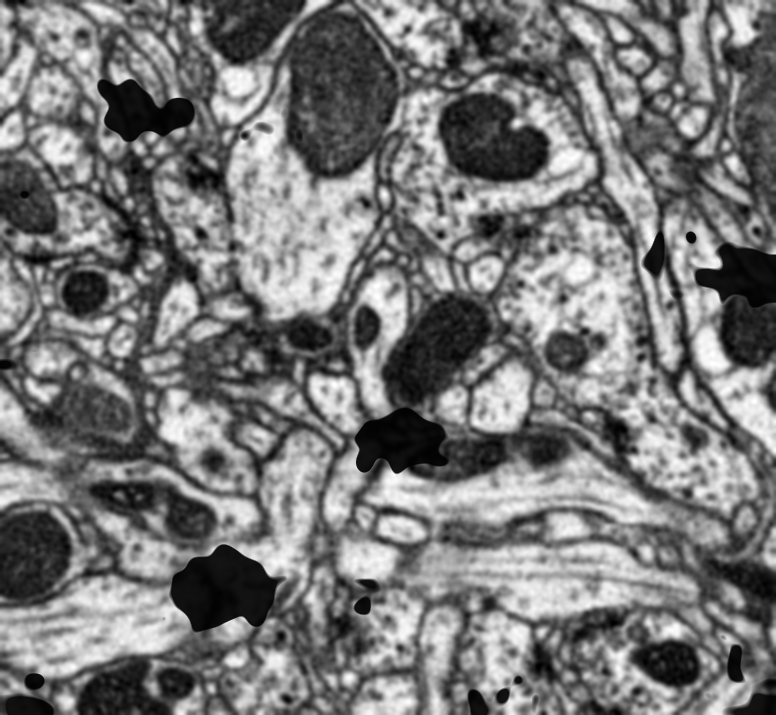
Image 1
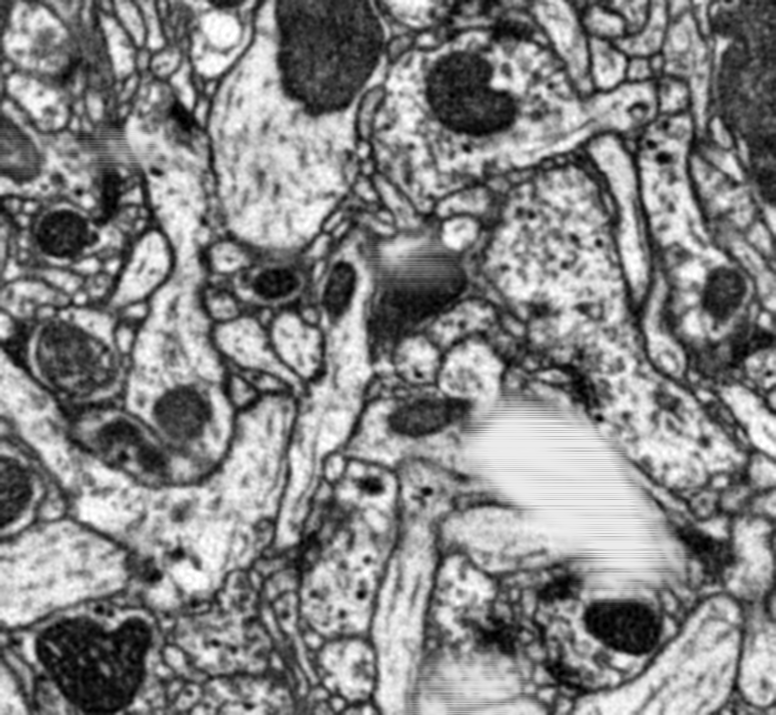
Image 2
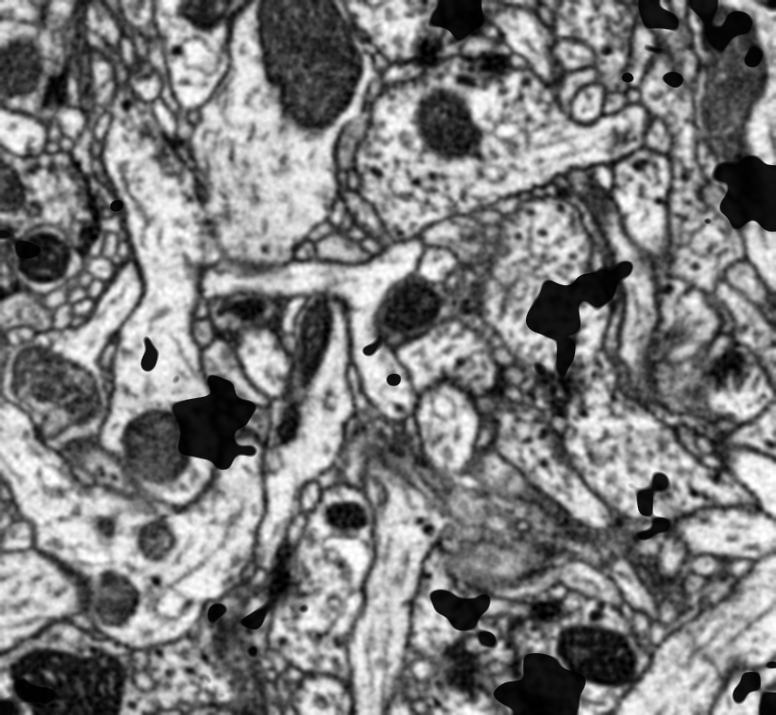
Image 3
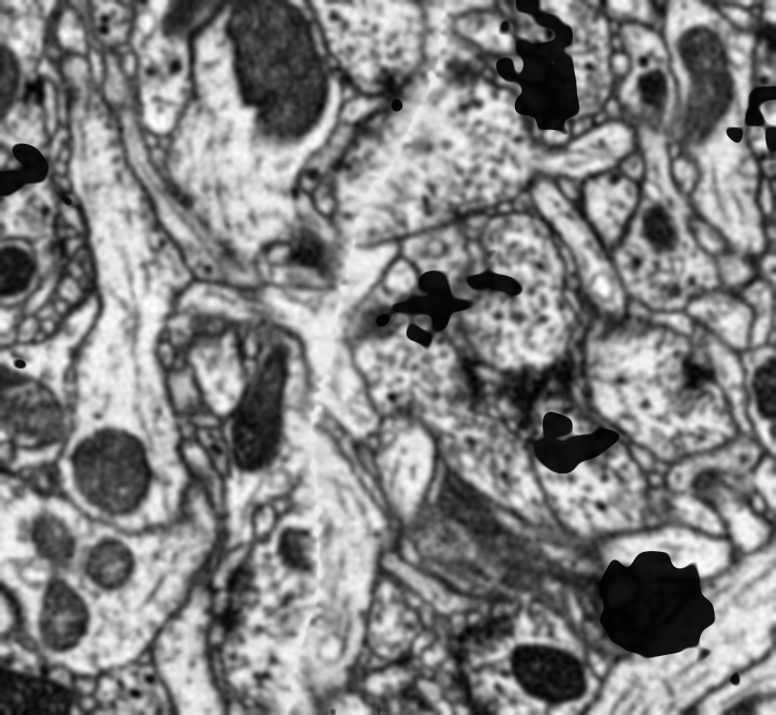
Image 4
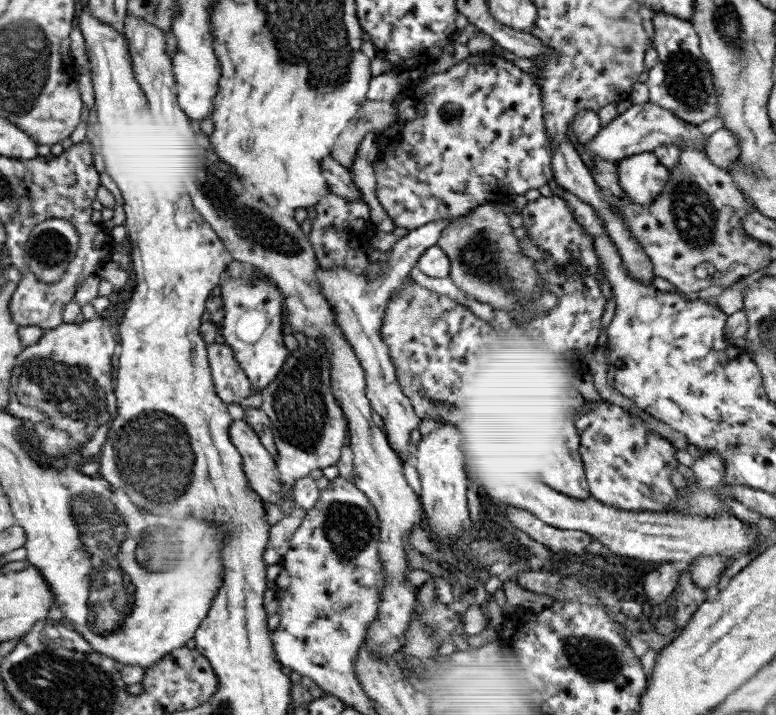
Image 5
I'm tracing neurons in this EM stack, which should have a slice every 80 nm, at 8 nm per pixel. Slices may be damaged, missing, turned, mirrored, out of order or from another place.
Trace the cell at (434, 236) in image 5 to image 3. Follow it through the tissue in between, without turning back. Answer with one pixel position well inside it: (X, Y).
(361, 287)

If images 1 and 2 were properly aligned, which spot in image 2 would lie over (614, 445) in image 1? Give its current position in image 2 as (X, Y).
(582, 407)

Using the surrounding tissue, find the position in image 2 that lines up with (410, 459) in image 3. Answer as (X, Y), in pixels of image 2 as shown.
(434, 431)

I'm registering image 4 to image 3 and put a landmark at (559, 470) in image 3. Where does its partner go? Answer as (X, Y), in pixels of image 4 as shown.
(518, 485)

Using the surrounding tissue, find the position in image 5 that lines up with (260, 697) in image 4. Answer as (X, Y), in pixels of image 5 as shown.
(310, 672)

